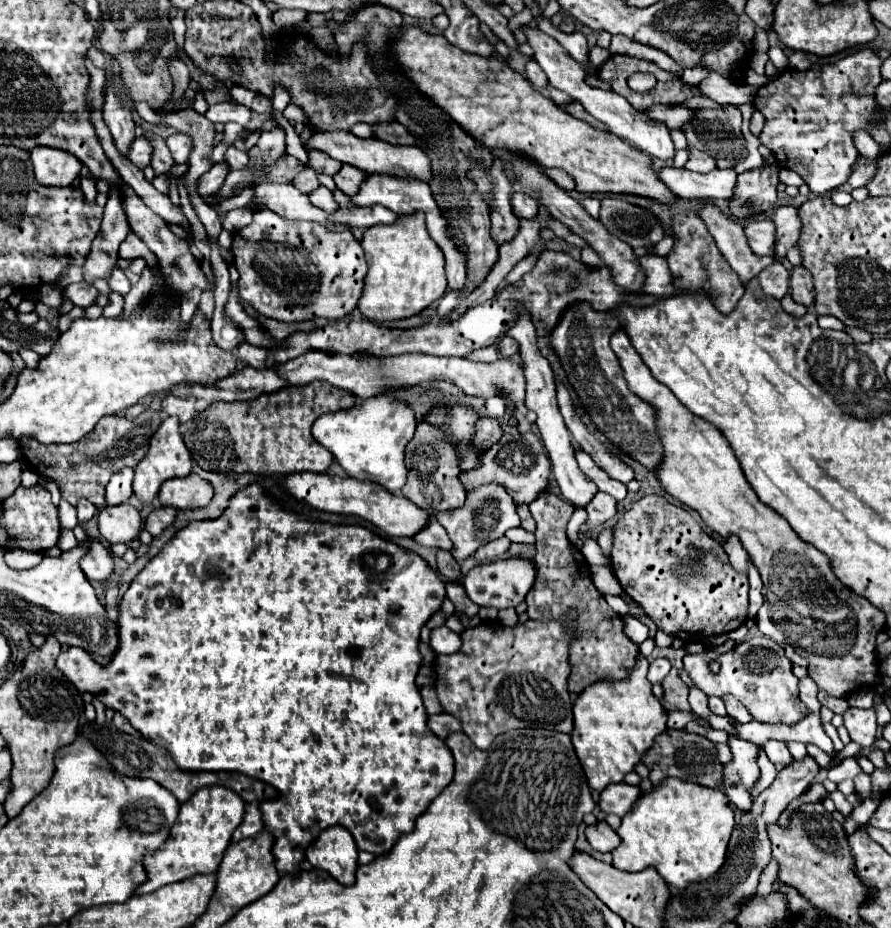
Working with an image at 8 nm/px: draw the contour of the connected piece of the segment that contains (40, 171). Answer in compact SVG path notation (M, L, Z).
M34 147L34 151L30 151L30 159L36 181L48 187L72 185L82 169L82 163L74 159L74 155L50 147Z

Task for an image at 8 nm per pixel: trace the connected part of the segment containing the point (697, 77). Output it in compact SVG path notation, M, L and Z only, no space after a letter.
M696 65L694 67L687 67L683 69L682 80L689 85L697 85L702 79L705 79L710 74L706 67Z

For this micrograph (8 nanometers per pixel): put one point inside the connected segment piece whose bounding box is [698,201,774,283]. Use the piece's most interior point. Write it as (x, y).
(728, 234)

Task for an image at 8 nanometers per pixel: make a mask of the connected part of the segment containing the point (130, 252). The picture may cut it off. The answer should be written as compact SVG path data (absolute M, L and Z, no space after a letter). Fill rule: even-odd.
M132 231L120 244L118 256L129 261L137 257L143 257L146 259L148 265L156 265L156 259L158 259L158 257L147 248L146 244Z

